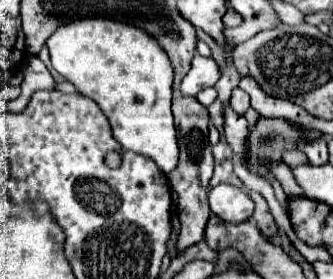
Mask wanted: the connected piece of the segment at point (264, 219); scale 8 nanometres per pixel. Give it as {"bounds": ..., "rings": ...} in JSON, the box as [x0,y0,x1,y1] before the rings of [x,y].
{"bounds":[250,194,278,240],"rings":[[[250,194],[250,196],[252,196],[252,200],[256,202],[254,222],[258,224],[258,228],[260,228],[262,236],[264,236],[266,240],[270,240],[270,238],[272,238],[272,236],[278,232],[276,222],[274,222],[274,218],[272,218],[272,214],[270,214],[270,208],[268,208],[266,200],[264,200],[260,194]]]}

